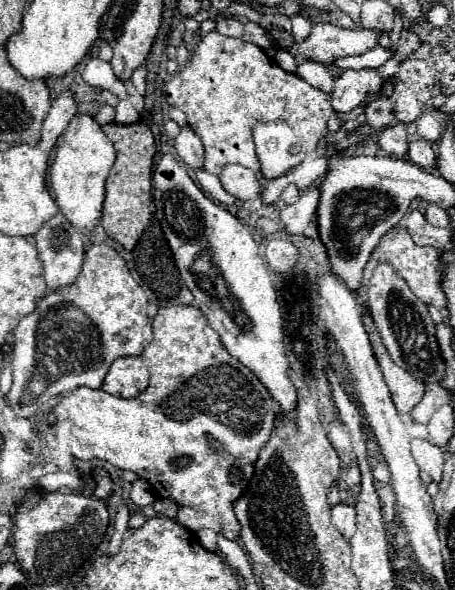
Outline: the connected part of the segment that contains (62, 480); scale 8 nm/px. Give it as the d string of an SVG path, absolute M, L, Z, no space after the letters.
M52 472L40 478L38 486L44 490L60 490L60 488L76 488L80 484L78 476L74 472Z

